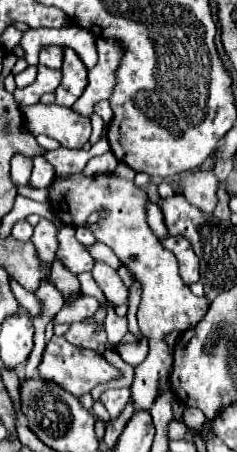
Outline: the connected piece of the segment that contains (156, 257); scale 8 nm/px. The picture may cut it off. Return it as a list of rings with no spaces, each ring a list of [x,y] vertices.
[[[70,174],[70,176],[54,176],[54,180],[48,186],[48,198],[52,212],[56,216],[62,216],[62,224],[66,226],[84,226],[84,220],[100,208],[108,210],[108,218],[104,218],[98,224],[92,224],[90,230],[94,232],[96,240],[112,248],[112,252],[118,258],[128,258],[128,262],[122,262],[126,268],[130,268],[136,276],[136,280],[142,284],[142,302],[138,306],[138,326],[142,330],[142,336],[148,340],[148,356],[146,360],[135,368],[128,366],[116,352],[108,350],[103,354],[104,358],[114,368],[120,370],[118,380],[110,380],[106,384],[96,386],[90,394],[94,400],[99,400],[104,390],[110,388],[124,388],[131,386],[131,402],[135,409],[149,411],[156,399],[156,382],[170,374],[172,370],[172,350],[164,344],[164,336],[172,330],[186,330],[198,324],[198,320],[208,312],[206,296],[194,296],[188,284],[182,282],[178,274],[178,262],[176,256],[160,244],[160,240],[154,236],[146,222],[146,202],[148,196],[130,180],[122,180],[114,174],[96,174],[96,176],[84,176],[84,174]]]

